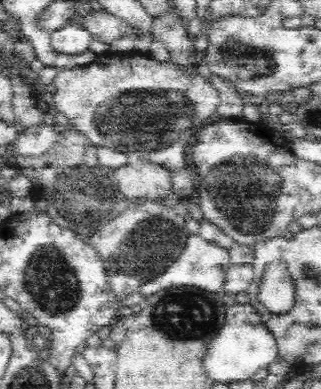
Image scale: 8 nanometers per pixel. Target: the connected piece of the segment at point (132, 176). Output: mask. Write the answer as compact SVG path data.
M135 160L115 169L121 193L128 200L158 200L172 192L172 172L151 161Z

